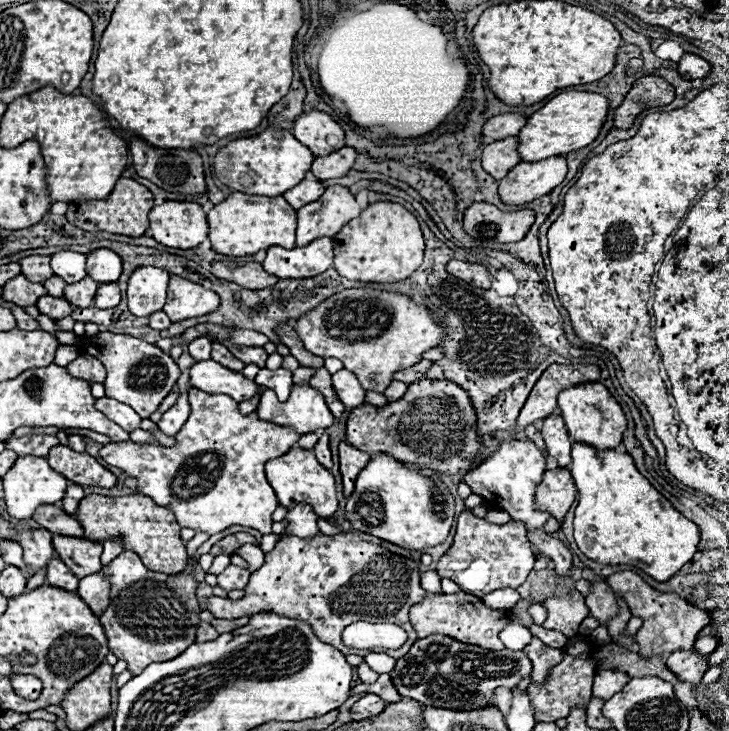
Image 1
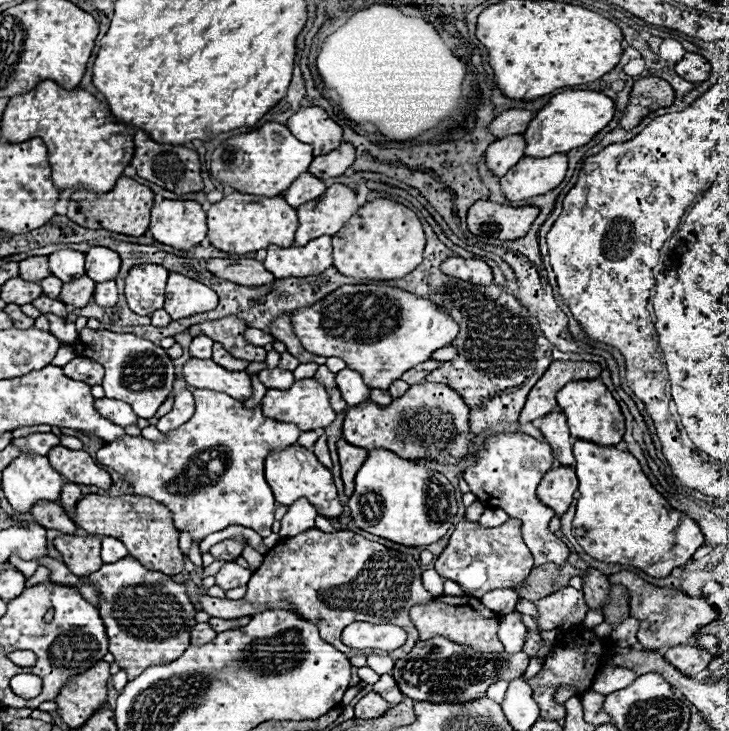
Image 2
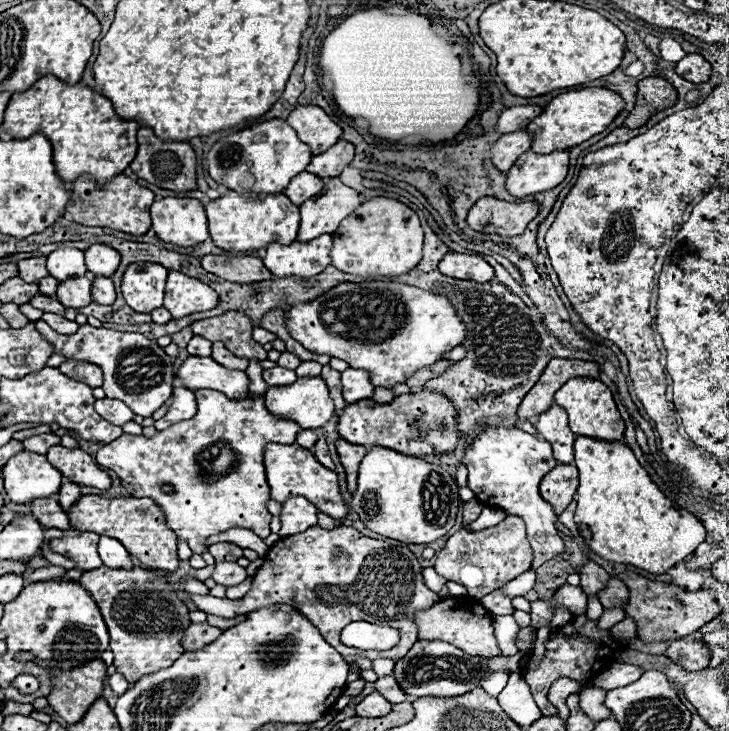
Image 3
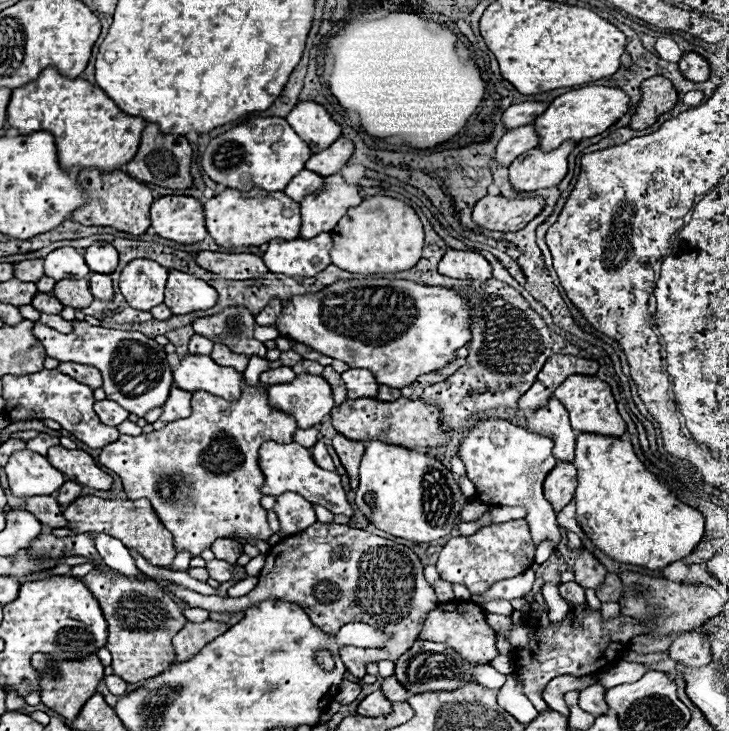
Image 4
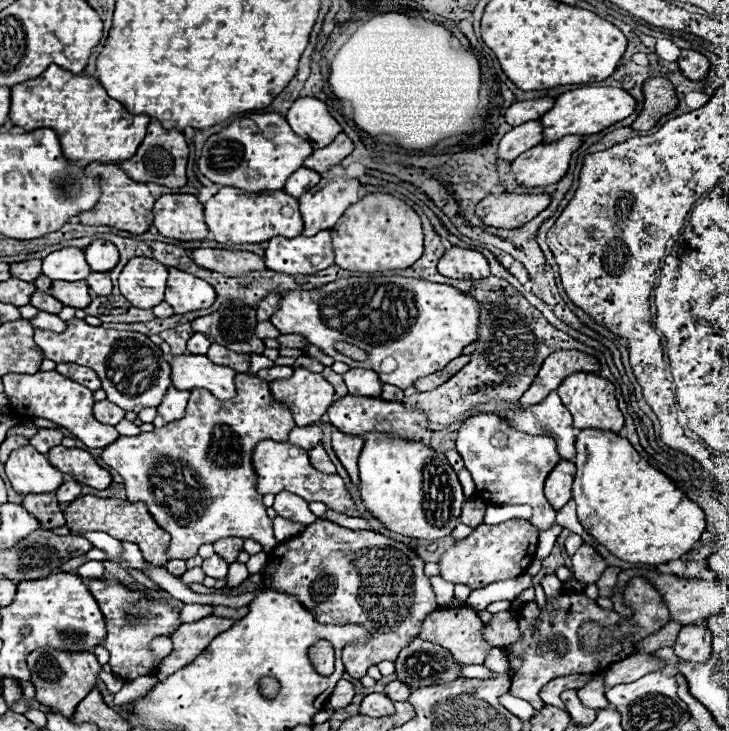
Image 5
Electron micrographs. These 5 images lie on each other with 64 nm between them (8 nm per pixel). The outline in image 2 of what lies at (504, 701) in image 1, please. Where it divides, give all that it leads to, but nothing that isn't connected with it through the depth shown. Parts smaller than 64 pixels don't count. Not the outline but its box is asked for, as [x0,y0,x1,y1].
[486,680,508,704]

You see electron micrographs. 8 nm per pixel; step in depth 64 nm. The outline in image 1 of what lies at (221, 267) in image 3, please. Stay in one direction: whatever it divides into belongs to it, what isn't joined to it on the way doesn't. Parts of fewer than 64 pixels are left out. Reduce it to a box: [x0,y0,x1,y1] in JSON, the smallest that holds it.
[210,262,278,290]

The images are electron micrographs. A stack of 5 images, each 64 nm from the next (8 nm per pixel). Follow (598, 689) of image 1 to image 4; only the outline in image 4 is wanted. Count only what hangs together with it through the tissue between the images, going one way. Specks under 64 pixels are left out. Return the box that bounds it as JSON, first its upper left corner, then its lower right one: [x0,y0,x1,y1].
[598,660,648,688]

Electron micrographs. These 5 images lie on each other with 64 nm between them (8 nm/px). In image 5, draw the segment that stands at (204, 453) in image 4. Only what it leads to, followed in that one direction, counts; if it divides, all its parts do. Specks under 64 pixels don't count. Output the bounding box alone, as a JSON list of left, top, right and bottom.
[102,374,294,560]

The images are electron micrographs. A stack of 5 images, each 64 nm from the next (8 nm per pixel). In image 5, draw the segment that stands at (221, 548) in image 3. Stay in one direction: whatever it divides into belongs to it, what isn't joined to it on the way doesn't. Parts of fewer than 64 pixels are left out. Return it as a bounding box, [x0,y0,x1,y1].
[214,538,242,564]

